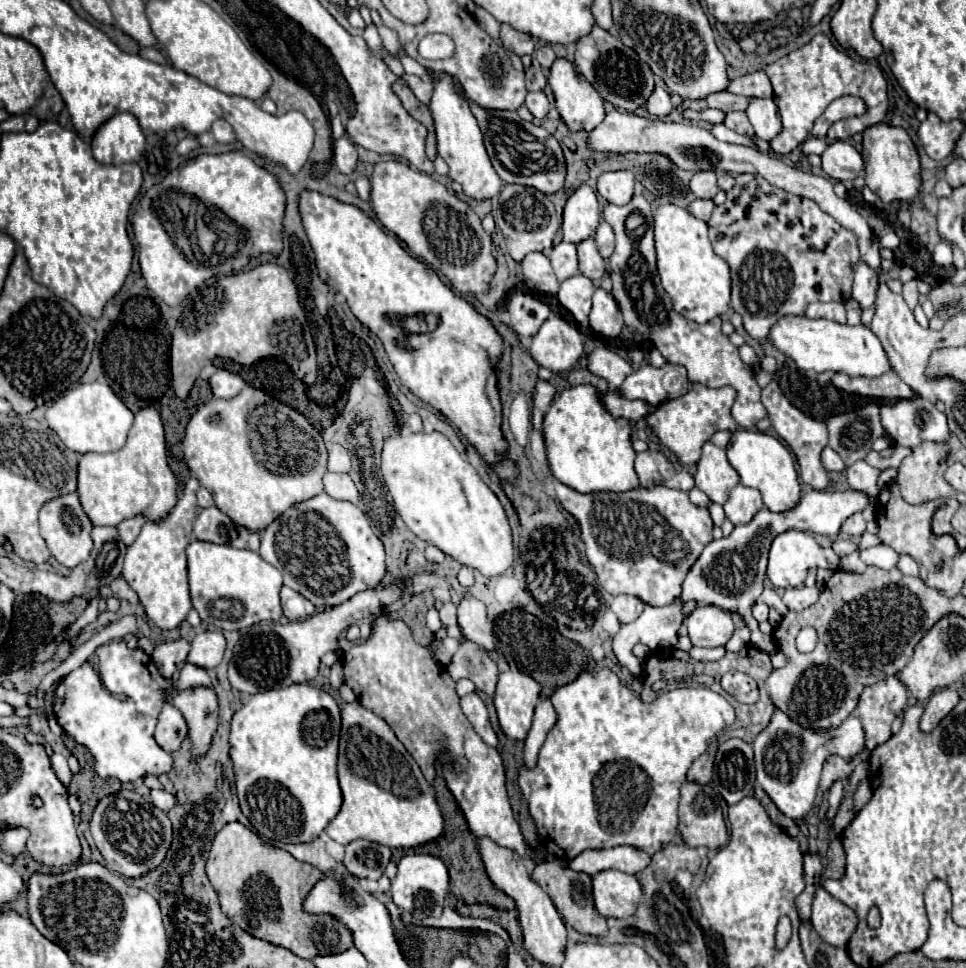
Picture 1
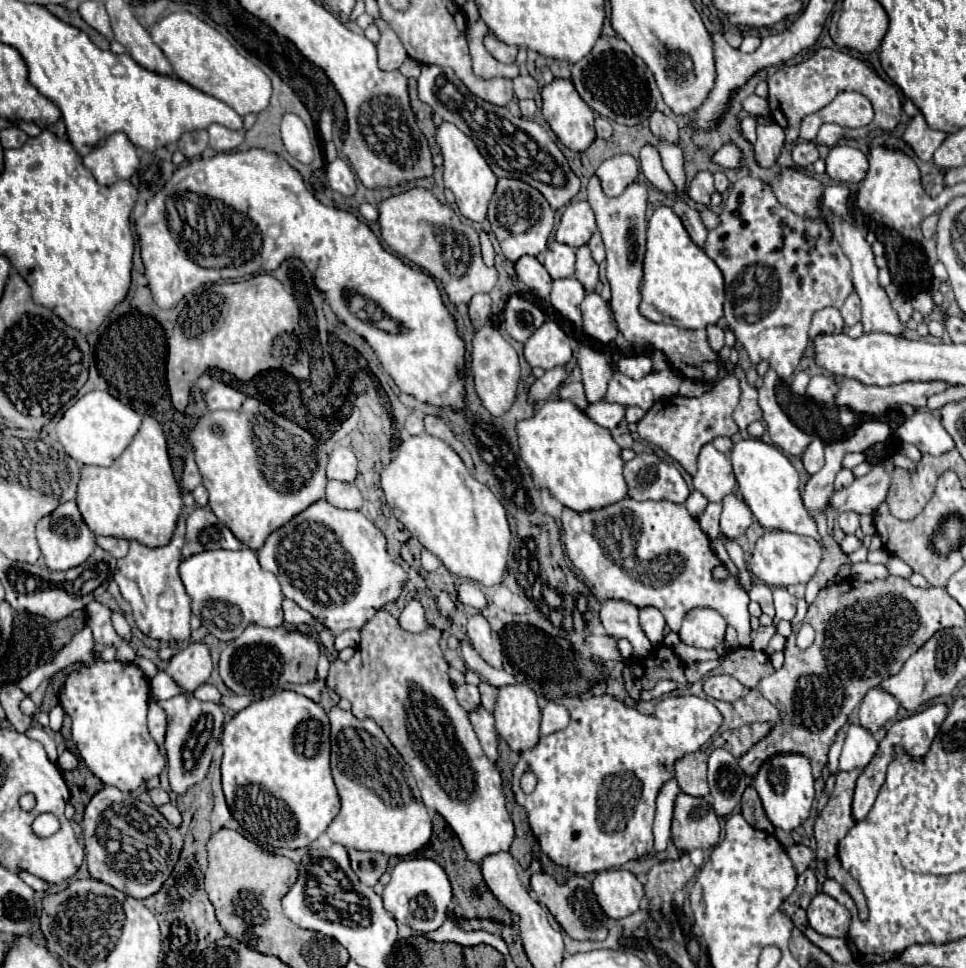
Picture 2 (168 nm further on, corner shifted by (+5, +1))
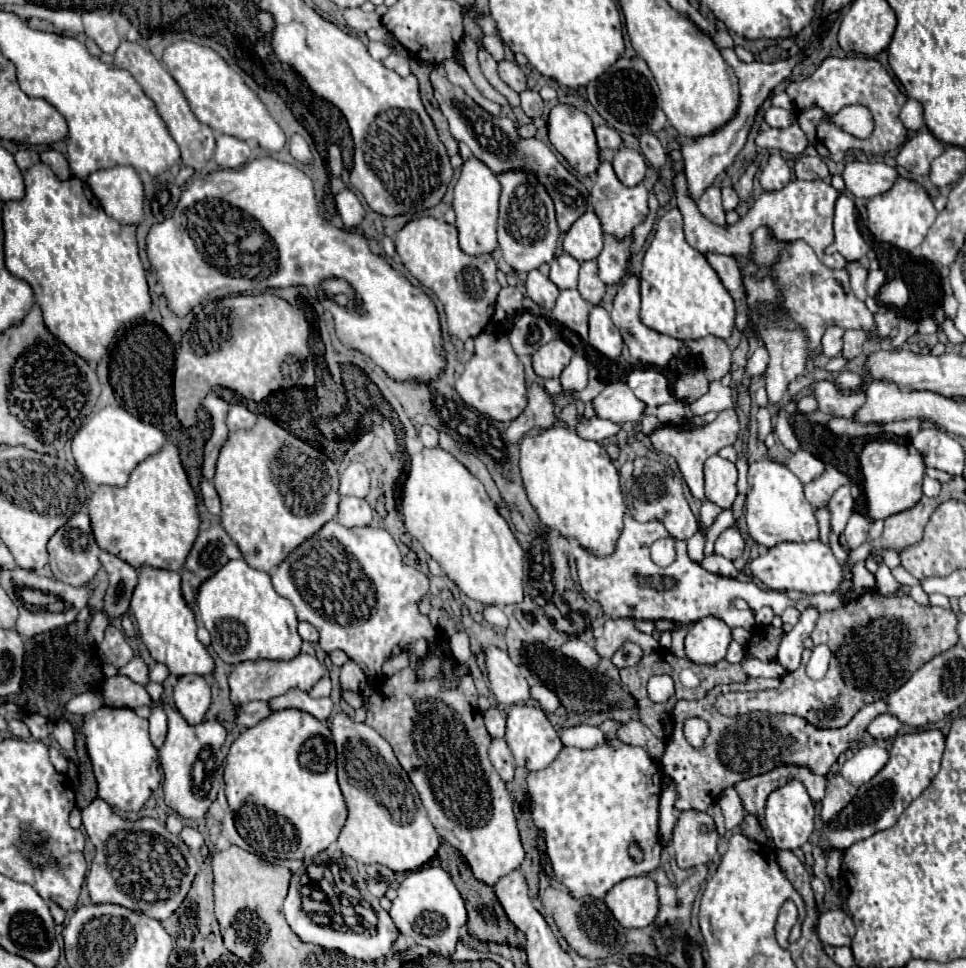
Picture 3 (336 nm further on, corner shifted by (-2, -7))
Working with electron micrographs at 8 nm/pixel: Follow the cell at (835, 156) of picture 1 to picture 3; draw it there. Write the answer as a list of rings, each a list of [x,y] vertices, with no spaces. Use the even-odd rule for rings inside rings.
[[[854,160],[846,164],[842,178],[846,182],[846,190],[852,192],[856,198],[872,198],[890,190],[898,178],[898,172],[888,164]]]

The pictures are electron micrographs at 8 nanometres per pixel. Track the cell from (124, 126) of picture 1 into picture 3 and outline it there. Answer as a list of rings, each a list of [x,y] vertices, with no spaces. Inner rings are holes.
[[[134,166],[96,170],[88,176],[88,186],[114,220],[122,224],[138,224],[142,220],[144,190]]]

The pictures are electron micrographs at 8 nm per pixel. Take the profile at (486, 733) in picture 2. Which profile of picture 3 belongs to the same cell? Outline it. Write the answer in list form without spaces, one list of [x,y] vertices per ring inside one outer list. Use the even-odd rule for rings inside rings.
[[[492,738],[488,754],[490,754],[490,762],[496,768],[496,772],[500,774],[500,778],[504,782],[510,782],[514,778],[514,766],[516,764],[514,764],[514,756],[512,756],[506,740],[504,738]]]

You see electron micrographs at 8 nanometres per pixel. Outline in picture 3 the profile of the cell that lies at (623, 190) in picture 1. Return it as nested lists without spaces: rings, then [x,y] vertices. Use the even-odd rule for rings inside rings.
[[[622,148],[622,150],[616,152],[612,166],[614,166],[618,180],[624,186],[636,186],[638,182],[642,182],[644,174],[646,174],[644,156],[640,152],[634,152],[634,150],[628,150],[628,148]]]

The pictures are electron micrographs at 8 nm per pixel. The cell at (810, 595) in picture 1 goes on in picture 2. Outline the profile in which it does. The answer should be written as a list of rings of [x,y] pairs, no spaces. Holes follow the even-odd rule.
[[[775,588],[773,600],[775,600],[775,620],[791,620],[795,616],[797,600],[785,588]]]

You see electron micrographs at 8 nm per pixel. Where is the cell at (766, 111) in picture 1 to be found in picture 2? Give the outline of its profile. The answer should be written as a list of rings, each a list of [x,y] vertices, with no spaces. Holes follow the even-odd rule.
[[[759,116],[757,126],[757,142],[755,142],[755,162],[763,168],[771,168],[777,164],[781,154],[785,132],[777,124],[765,124],[765,116]]]

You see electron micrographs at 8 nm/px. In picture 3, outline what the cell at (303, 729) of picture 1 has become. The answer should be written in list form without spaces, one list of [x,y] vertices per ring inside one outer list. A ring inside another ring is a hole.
[[[276,710],[256,726],[244,730],[230,746],[224,768],[226,798],[234,814],[238,834],[262,856],[282,860],[304,860],[336,842],[346,824],[346,804],[336,780],[336,750],[332,732],[308,712]]]

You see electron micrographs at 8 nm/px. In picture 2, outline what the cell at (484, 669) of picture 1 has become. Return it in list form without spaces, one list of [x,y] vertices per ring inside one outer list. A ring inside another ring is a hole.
[[[481,682],[479,690],[481,690],[481,706],[487,712],[493,712],[495,710],[495,700],[497,700],[497,688],[487,684],[487,682]]]

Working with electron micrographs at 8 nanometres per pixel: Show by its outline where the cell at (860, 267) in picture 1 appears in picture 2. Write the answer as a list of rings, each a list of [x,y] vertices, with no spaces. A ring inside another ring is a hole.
[[[853,292],[849,298],[847,298],[847,302],[845,302],[845,306],[841,308],[841,316],[843,316],[843,320],[845,320],[845,324],[851,328],[853,324],[857,324],[859,320],[861,320],[861,308],[859,308],[859,296]]]

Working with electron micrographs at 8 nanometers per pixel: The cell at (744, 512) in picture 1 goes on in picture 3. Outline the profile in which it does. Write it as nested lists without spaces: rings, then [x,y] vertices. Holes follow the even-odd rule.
[[[736,526],[724,530],[718,536],[718,540],[714,544],[714,552],[722,554],[722,556],[726,556],[730,560],[738,560],[742,556],[742,552],[744,552],[744,538],[742,538],[742,534],[738,532]]]

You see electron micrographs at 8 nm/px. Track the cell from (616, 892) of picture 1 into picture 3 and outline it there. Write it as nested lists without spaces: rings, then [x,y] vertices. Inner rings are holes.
[[[648,876],[626,878],[608,890],[604,902],[624,928],[644,928],[658,914],[656,882]]]

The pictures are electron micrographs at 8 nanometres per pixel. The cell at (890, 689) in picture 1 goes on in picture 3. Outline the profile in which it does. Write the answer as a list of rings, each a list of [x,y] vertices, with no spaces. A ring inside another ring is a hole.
[[[880,714],[876,716],[870,726],[868,726],[868,732],[874,736],[874,738],[894,738],[896,732],[900,730],[902,722],[898,718],[894,718],[894,714]]]

